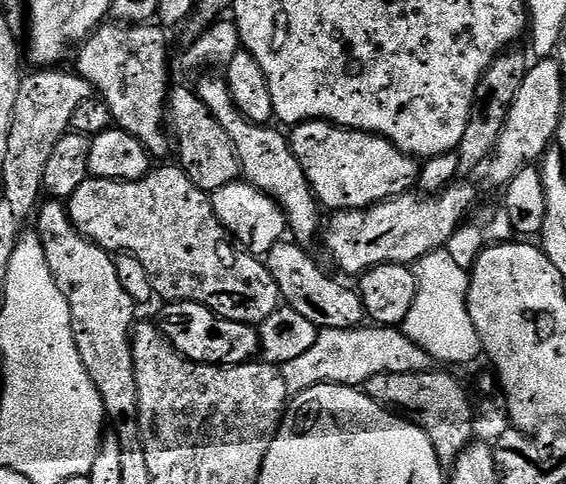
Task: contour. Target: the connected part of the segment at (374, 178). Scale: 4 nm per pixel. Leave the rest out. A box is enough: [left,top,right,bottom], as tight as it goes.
[288,121,420,213]

